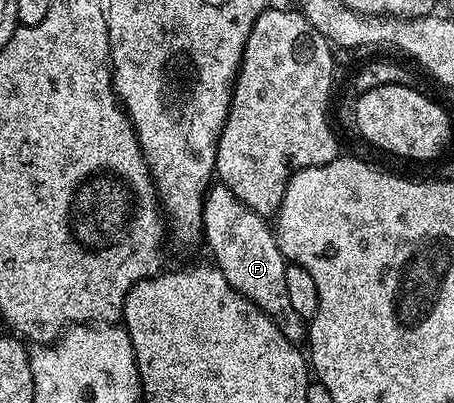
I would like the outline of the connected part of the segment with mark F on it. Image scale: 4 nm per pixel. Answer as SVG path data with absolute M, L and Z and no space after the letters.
M217 183L206 192L201 223L203 241L209 244L209 249L213 252L212 264L216 265L219 271L223 271L227 283L231 283L231 287L235 287L235 291L239 291L239 295L243 295L251 303L258 305L277 324L279 331L283 331L283 335L288 341L300 342L300 337L302 340L306 336L307 325L299 315L295 315L295 311L291 308L291 298L287 296L287 275L285 274L287 262L284 255L281 254L280 247L277 246L277 238L270 222L266 218L260 217L255 211L251 211L251 207L244 205L226 185Z

